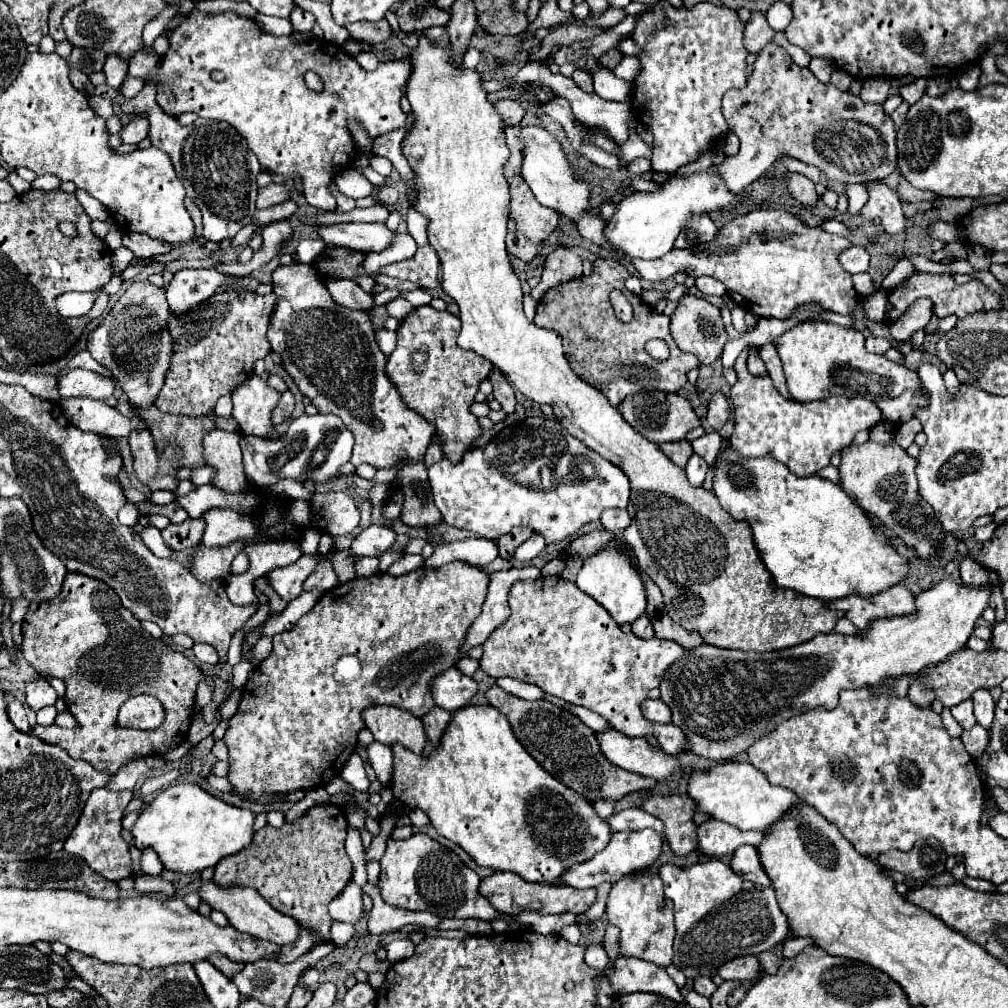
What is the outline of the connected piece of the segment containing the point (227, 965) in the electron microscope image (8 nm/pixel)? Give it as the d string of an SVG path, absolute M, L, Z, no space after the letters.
M211 955L207 961L211 961L211 963L213 963L225 977L229 977L229 979L233 979L235 973L241 973L241 971L243 971L243 963L231 961L231 959L223 957L223 955Z

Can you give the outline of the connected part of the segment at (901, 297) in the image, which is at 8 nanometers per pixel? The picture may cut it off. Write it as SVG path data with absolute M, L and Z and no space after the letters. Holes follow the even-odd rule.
M913 273L909 279L905 279L901 285L897 285L893 289L893 295L889 291L889 307L887 307L887 319L889 321L895 321L899 319L907 307L911 303L915 303L917 299L921 297L929 297L933 301L933 313L937 317L945 317L945 315L957 315L959 319L965 317L965 315L971 315L975 311L989 311L989 309L1002 309L1001 297L990 291L987 291L987 287L981 283L981 281L971 281L971 283L963 283L959 285L955 281L953 275L933 275L933 273ZM973 299L979 299L979 301L973 301Z

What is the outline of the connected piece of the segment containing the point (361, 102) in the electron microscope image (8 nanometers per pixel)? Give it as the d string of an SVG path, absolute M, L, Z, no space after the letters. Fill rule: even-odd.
M199 13L187 17L177 29L167 35L171 49L161 59L161 65L147 77L159 83L157 101L159 107L175 117L181 113L195 113L197 117L227 121L247 141L249 149L257 155L263 169L289 181L299 177L303 183L303 195L309 205L319 211L335 211L335 197L329 191L329 183L339 175L357 155L357 143L349 129L349 119L361 123L371 139L401 129L407 115L399 107L403 87L411 77L411 59L401 57L395 61L379 63L375 71L365 71L351 55L325 39L309 39L305 43L293 43L291 37L275 37L265 33L255 21L227 13ZM315 71L325 89L311 91L305 85L305 73Z

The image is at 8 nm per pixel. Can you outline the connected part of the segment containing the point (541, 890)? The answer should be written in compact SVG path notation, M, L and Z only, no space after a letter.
M497 871L491 877L481 881L479 893L501 913L509 913L509 915L519 915L525 909L529 911L539 911L539 913L575 913L581 915L585 913L593 903L595 903L595 895L597 889L573 889L567 885L549 885L549 883L529 883L525 879L521 879L515 873L509 871Z

